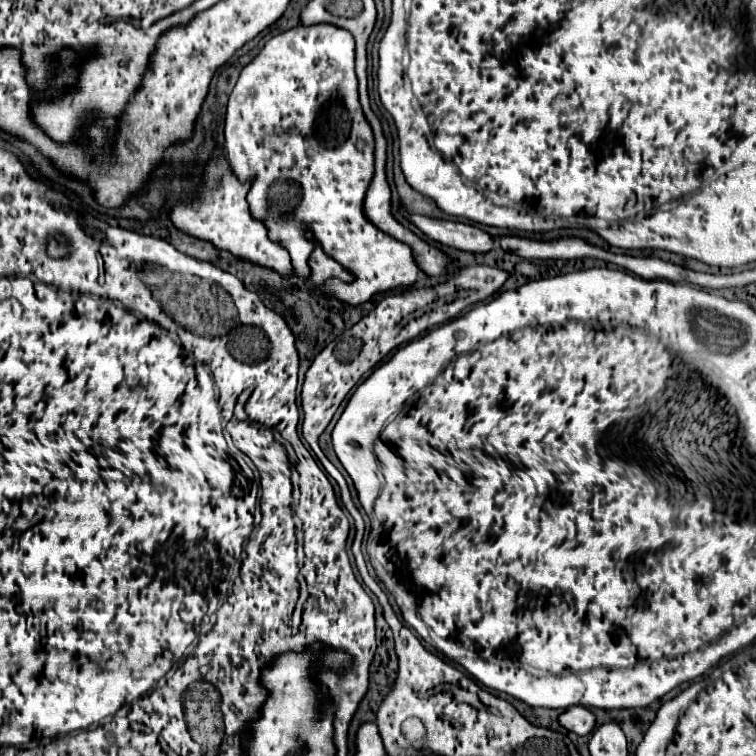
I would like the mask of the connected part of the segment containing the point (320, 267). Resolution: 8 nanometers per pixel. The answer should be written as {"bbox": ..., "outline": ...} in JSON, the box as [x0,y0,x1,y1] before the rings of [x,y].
{"bbox":[307,245,355,287],"outline":[[[315,245],[313,253],[309,257],[309,269],[311,269],[311,273],[309,273],[307,283],[315,285],[315,287],[323,285],[331,277],[335,277],[335,279],[339,279],[343,283],[351,283],[355,279],[343,265],[339,265],[335,259],[325,255],[321,245]]]}

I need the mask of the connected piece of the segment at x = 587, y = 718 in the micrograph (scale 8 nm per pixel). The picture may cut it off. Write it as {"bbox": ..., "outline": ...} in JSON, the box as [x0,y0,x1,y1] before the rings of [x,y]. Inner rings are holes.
{"bbox":[559,707,595,735],"outline":[[[571,707],[559,715],[559,725],[575,735],[589,735],[595,727],[595,715],[585,707]]]}

